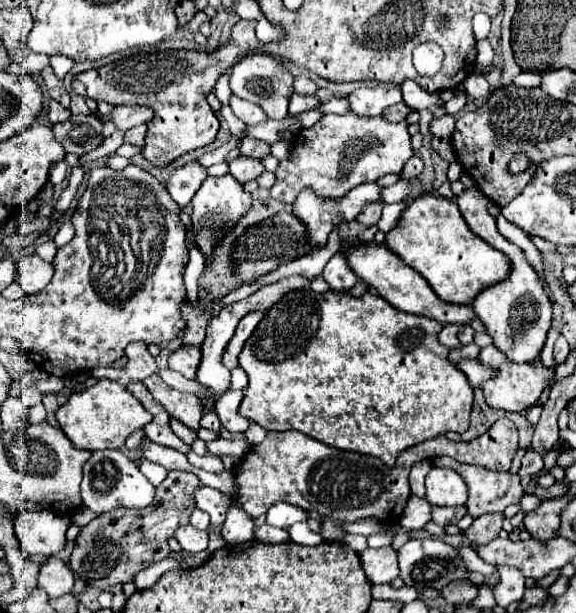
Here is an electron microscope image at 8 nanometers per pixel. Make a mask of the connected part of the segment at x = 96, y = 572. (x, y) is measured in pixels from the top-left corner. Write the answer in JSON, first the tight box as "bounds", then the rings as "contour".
{"bounds":[69,470,201,590],"contour":[[[171,470],[169,474],[171,478],[157,486],[157,496],[149,508],[115,508],[113,512],[97,514],[95,520],[81,528],[69,558],[71,570],[81,580],[99,590],[109,590],[115,584],[133,582],[133,576],[139,570],[145,570],[169,556],[171,550],[167,546],[167,538],[173,536],[175,528],[189,524],[189,516],[195,510],[193,492],[197,484],[201,486],[193,472]]]}

